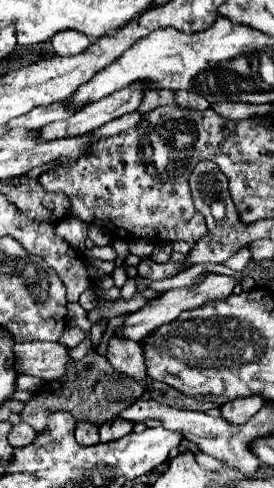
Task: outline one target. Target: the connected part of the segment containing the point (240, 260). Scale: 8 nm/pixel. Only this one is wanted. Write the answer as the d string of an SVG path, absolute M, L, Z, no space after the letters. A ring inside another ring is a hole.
M239 249L233 257L230 257L223 264L234 271L242 271L250 259L249 249Z

